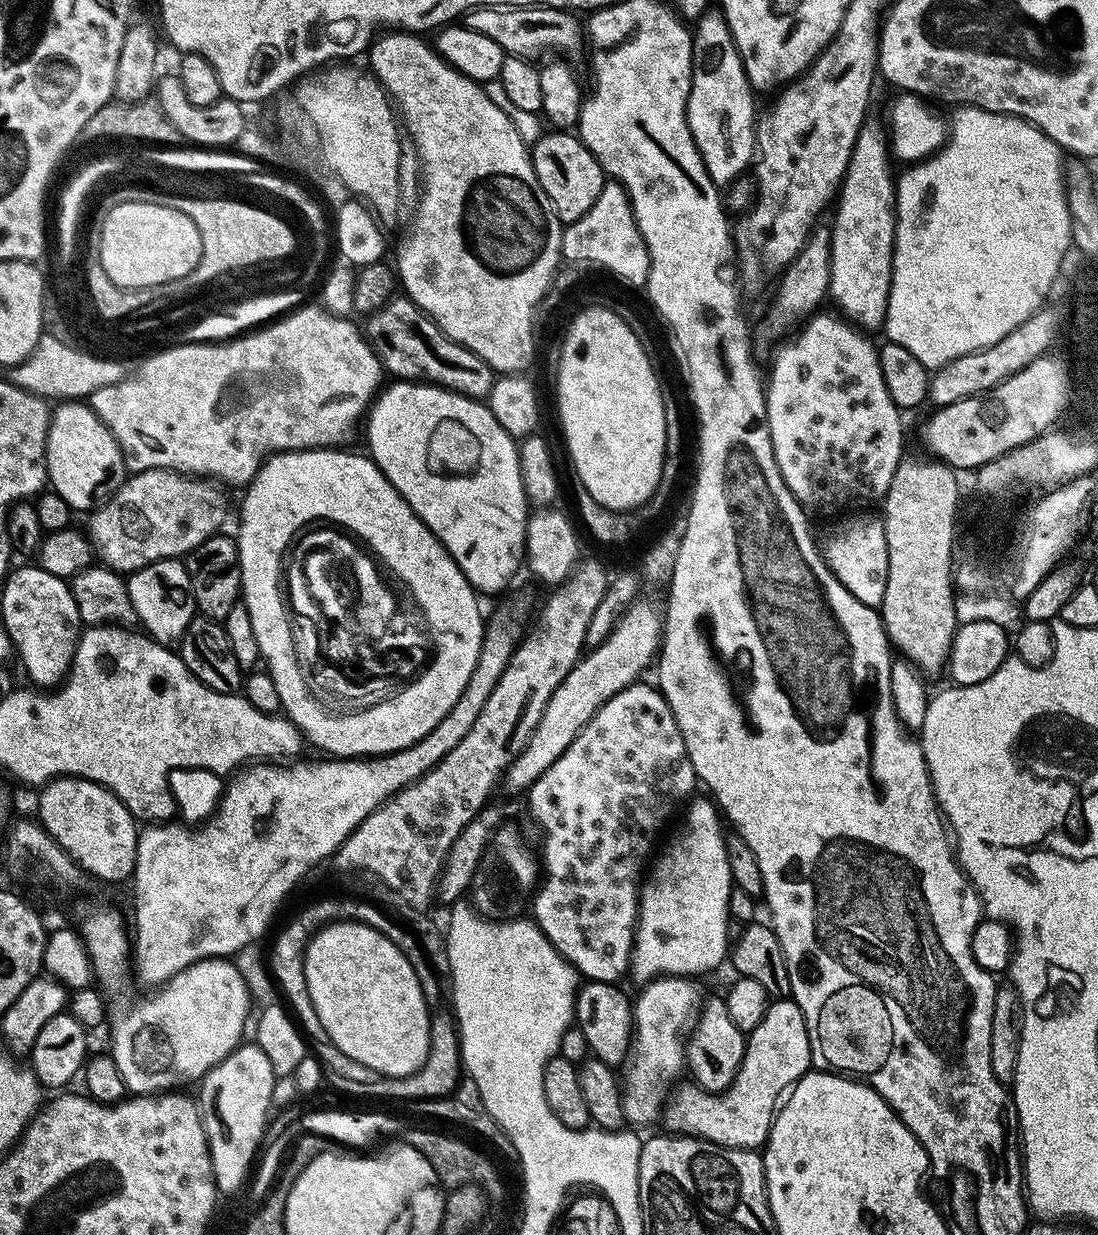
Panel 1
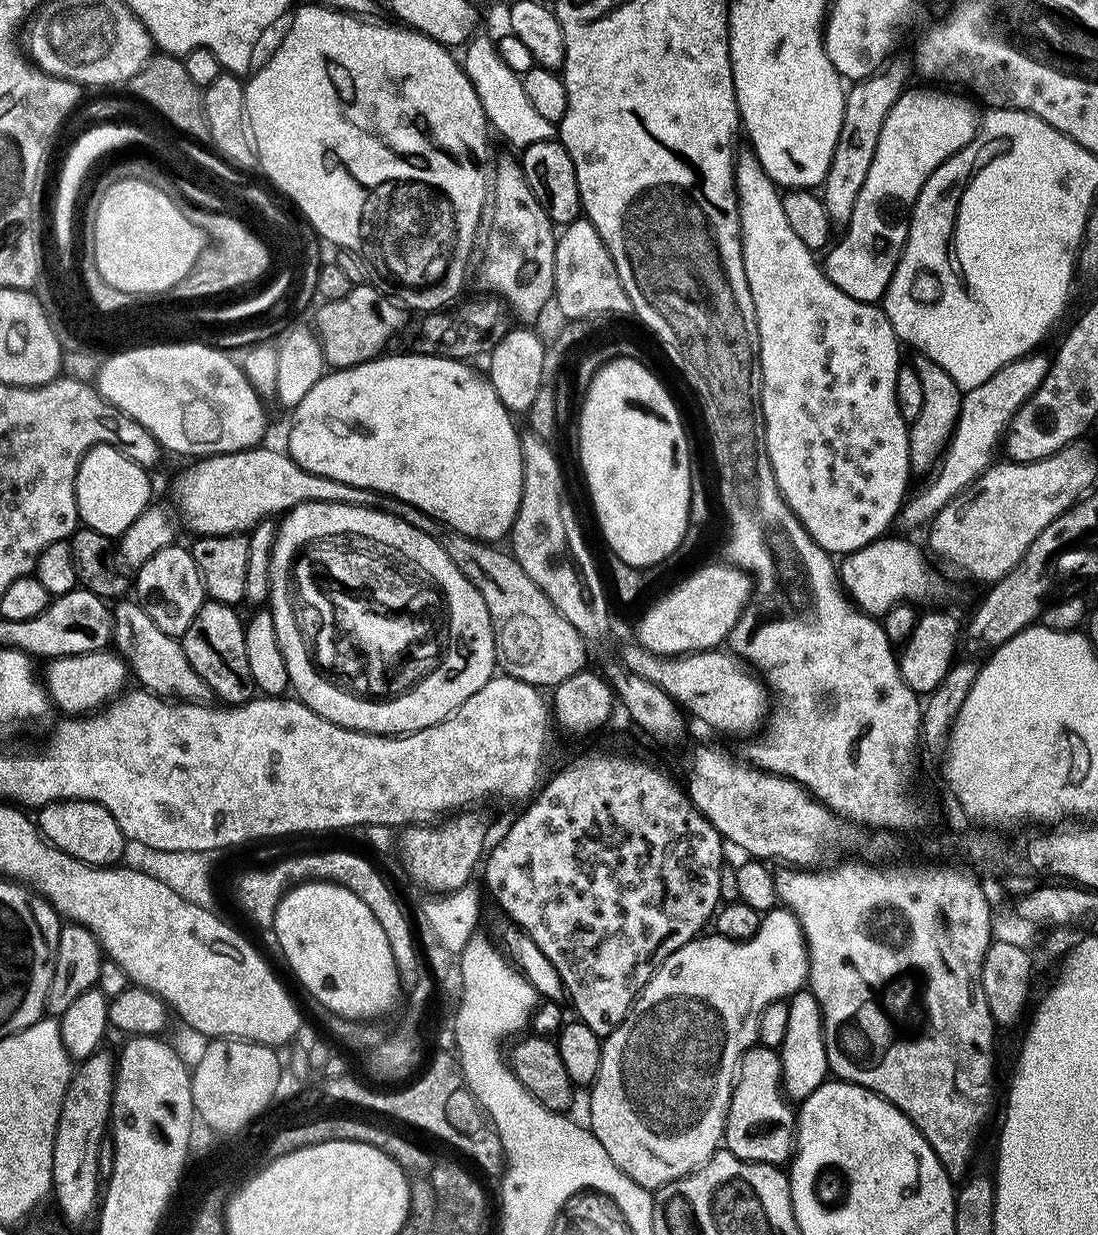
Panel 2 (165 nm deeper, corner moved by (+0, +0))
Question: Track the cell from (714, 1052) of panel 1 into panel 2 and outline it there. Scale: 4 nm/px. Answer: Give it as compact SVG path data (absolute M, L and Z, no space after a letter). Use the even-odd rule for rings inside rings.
M757 1046L744 1053L744 1059L740 1061L736 1093L732 1096L728 1121L724 1127L724 1144L727 1151L734 1153L740 1160L751 1164L784 1166L793 1159L797 1113L794 1108L791 1108L793 1105L782 1087L783 1082L784 1067L780 1062L780 1053L777 1049Z

